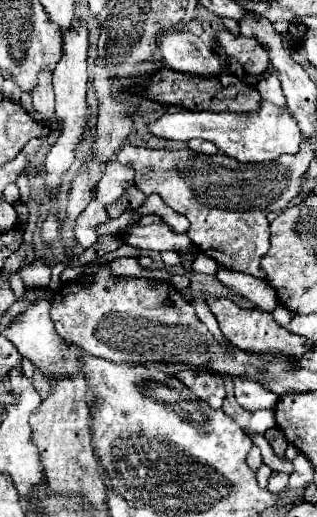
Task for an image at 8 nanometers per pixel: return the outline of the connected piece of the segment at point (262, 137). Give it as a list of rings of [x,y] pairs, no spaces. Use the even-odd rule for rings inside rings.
[[[262,101],[258,111],[250,113],[214,113],[214,111],[180,111],[174,115],[164,115],[158,121],[148,125],[148,131],[162,139],[174,141],[190,141],[204,139],[212,141],[218,149],[222,149],[228,157],[234,157],[242,163],[262,163],[274,161],[284,153],[298,153],[300,145],[300,127],[294,121],[292,113],[286,105],[274,105],[270,101]]]

